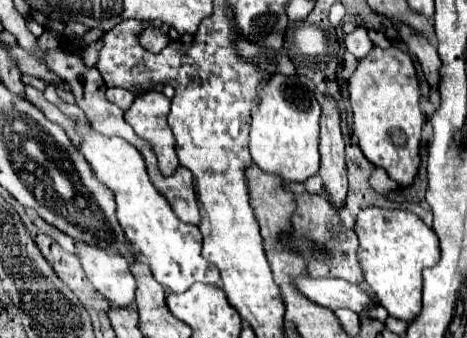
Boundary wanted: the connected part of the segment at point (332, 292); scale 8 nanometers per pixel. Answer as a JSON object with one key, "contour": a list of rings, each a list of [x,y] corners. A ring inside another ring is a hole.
{"contour":[[[297,275],[293,279],[293,285],[299,293],[303,293],[313,303],[327,307],[327,309],[339,309],[347,307],[353,311],[361,311],[373,301],[365,293],[361,285],[349,283],[345,279],[331,279],[331,277],[309,277],[309,275]]]}

